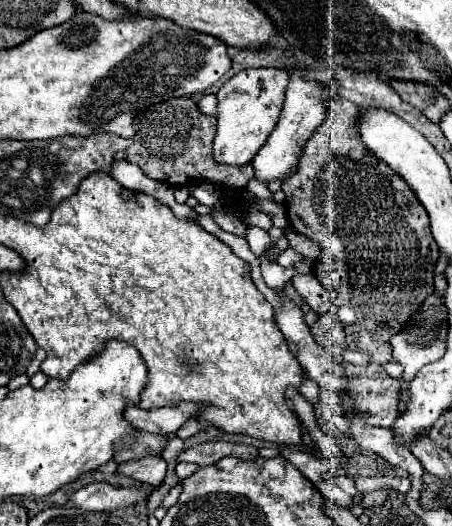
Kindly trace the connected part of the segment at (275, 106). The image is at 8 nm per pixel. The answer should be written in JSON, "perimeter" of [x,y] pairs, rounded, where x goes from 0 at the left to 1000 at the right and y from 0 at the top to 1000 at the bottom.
{"perimeter":[[[544,129],[513,144],[478,175],[482,240],[473,262],[473,300],[482,308],[535,316],[562,300],[615,232],[633,160],[637,137],[624,129]]]}

